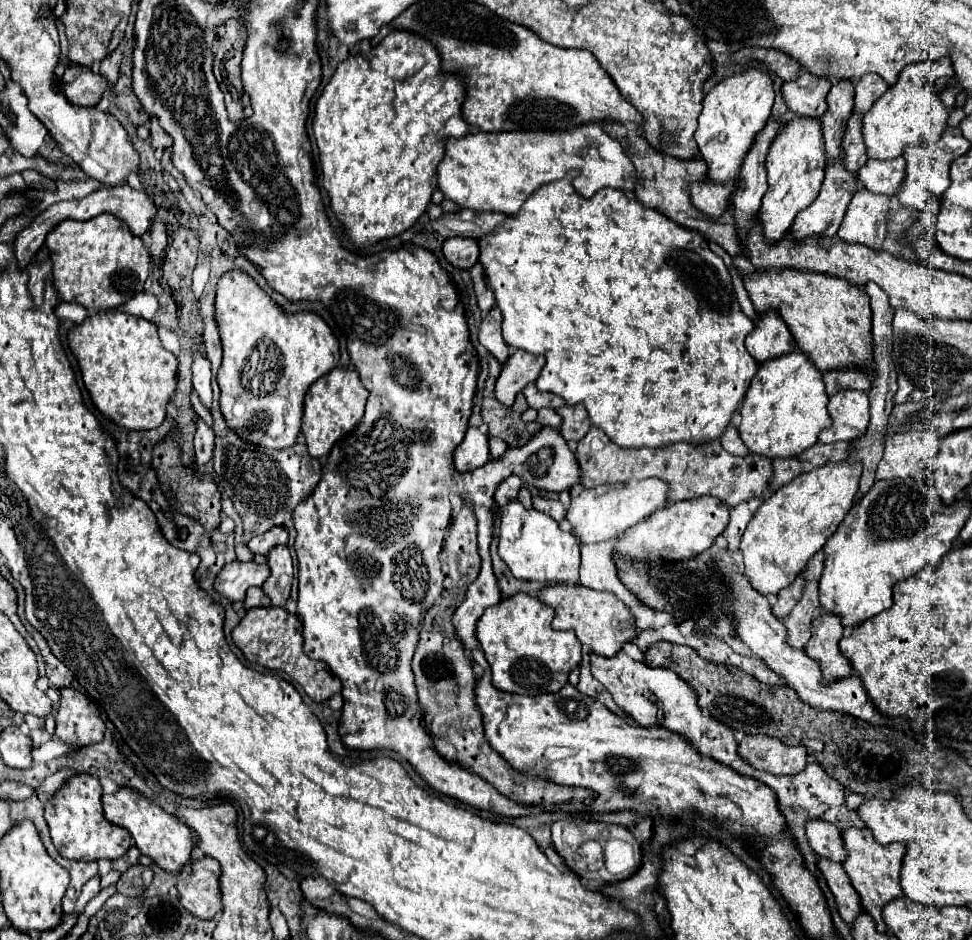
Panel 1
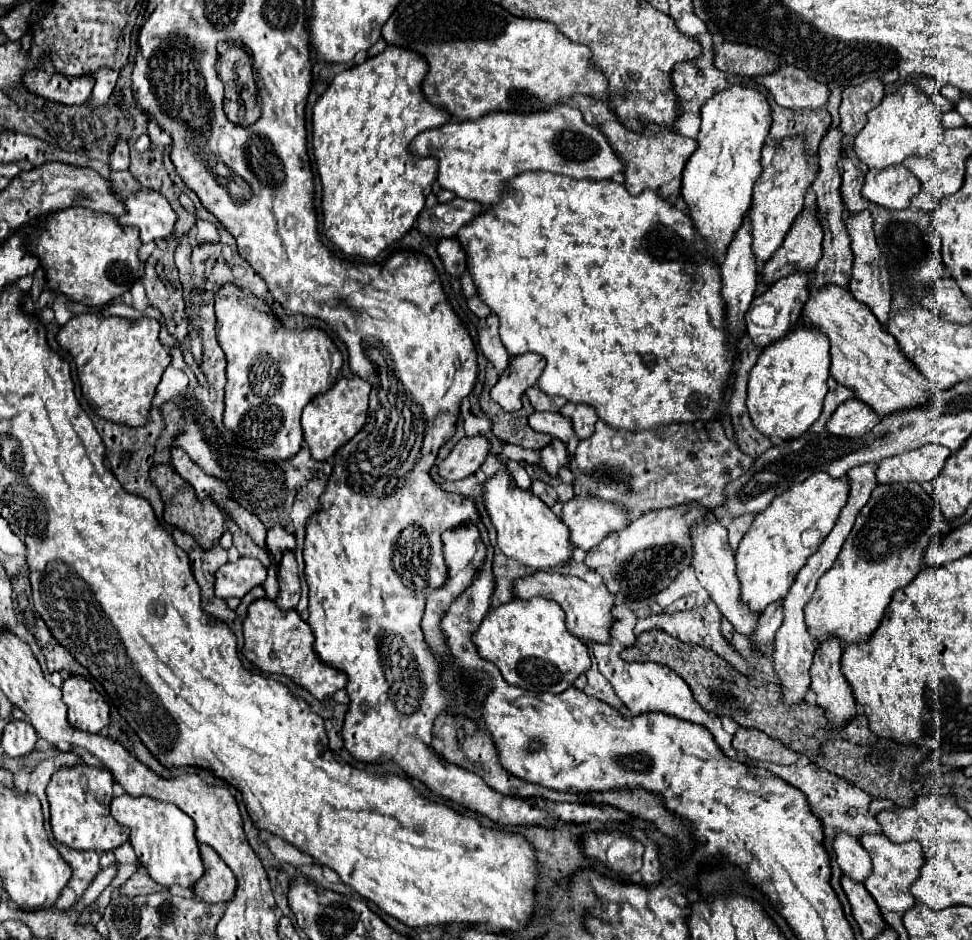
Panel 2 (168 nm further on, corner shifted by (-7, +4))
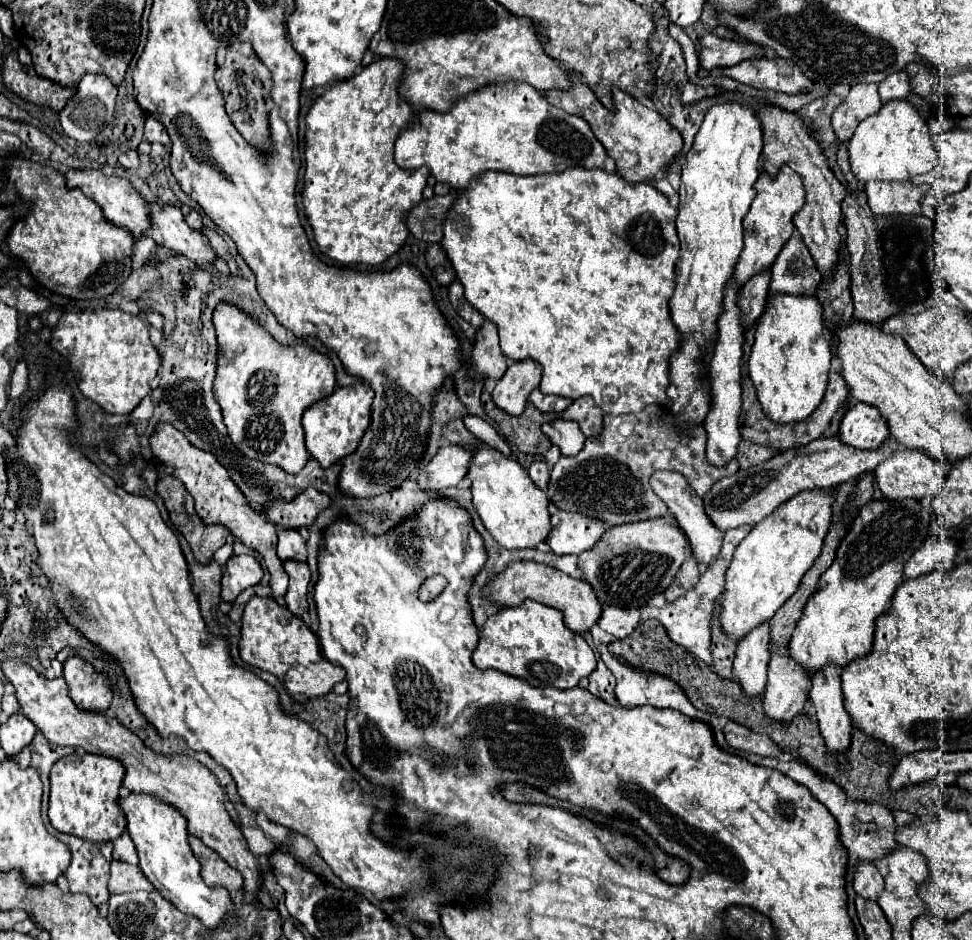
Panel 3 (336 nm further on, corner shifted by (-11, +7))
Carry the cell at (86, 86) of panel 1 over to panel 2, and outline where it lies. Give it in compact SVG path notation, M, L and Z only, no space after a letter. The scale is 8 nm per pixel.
M31 69L23 75L23 87L47 101L61 105L83 105L91 97L93 77L65 77L55 71Z

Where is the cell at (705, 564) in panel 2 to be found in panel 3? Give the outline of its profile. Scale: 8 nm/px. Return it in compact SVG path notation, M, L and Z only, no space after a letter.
M659 470L659 472L655 472L651 476L651 486L657 492L657 496L669 506L669 512L677 518L679 526L687 534L697 564L705 568L705 566L709 566L709 562L717 560L719 558L719 552L721 552L721 544L723 544L723 532L711 522L711 518L707 516L707 512L703 508L703 500L689 488L687 480L679 472Z

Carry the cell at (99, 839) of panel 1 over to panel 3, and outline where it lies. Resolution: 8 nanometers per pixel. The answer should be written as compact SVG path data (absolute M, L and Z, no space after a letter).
M69 754L57 760L51 768L51 826L63 834L73 834L97 844L119 838L127 830L127 820L117 806L123 774L125 770L117 760L97 754Z

